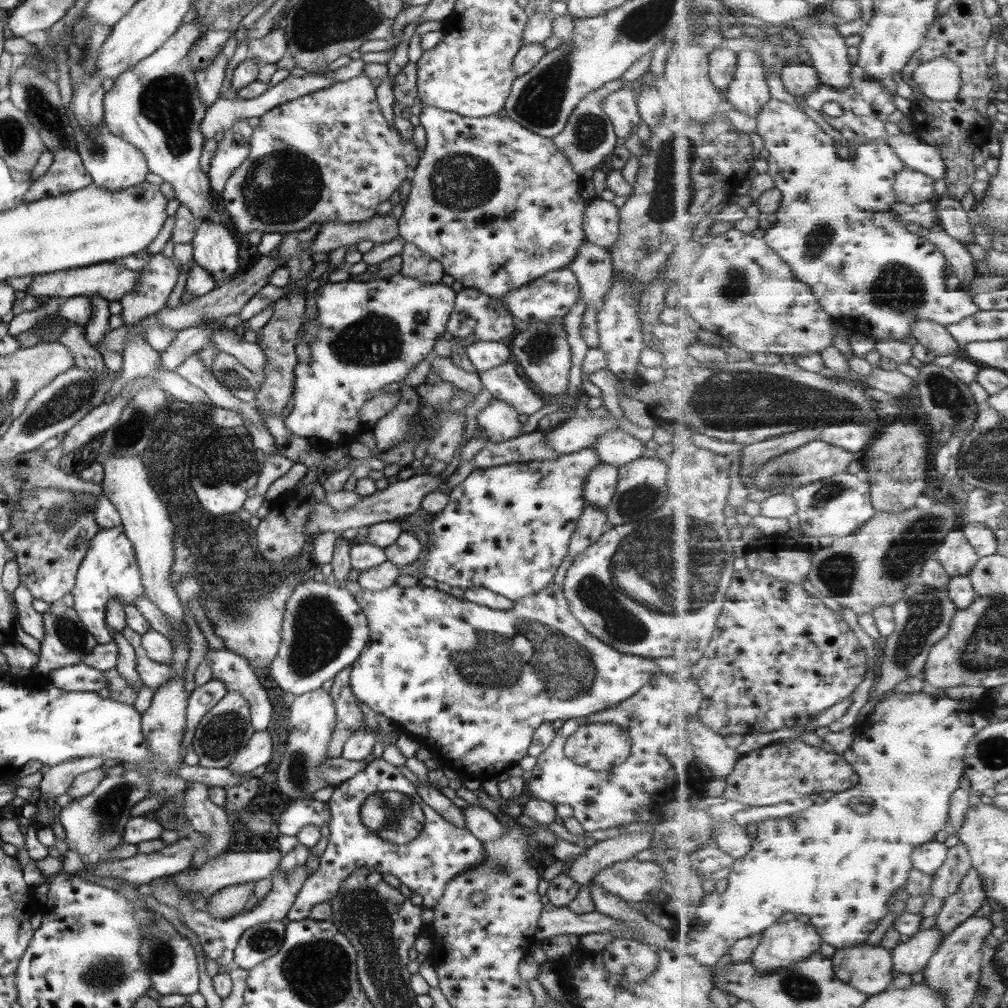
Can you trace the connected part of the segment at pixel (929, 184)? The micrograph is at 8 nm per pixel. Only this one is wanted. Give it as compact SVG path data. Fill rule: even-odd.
M903 169L895 184L897 201L910 205L936 200L935 179L915 169Z

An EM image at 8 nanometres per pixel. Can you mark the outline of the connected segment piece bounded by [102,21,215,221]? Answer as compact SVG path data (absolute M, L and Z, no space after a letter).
M197 21L181 23L177 30L154 53L148 54L133 66L127 67L114 78L112 87L102 98L103 120L105 128L117 138L125 140L129 145L135 146L145 158L149 173L157 175L171 185L175 199L185 205L191 214L198 218L214 219L215 214L211 208L211 188L207 174L203 174L198 161L203 148L204 140L199 130L203 121L206 106L200 99L192 66L188 59L189 49L204 35L204 24Z

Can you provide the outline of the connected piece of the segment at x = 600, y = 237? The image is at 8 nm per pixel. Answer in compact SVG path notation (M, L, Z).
M598 198L587 202L582 212L585 241L605 250L611 250L611 243L615 242L619 234L617 209L612 202L605 202Z

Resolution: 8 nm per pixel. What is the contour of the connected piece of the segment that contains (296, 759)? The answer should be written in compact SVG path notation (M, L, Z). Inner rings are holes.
M321 688L296 696L290 704L286 746L275 771L278 790L289 800L312 798L313 792L327 785L322 776L318 776L316 766L328 757L325 748L335 728L334 720L335 709L332 698Z

